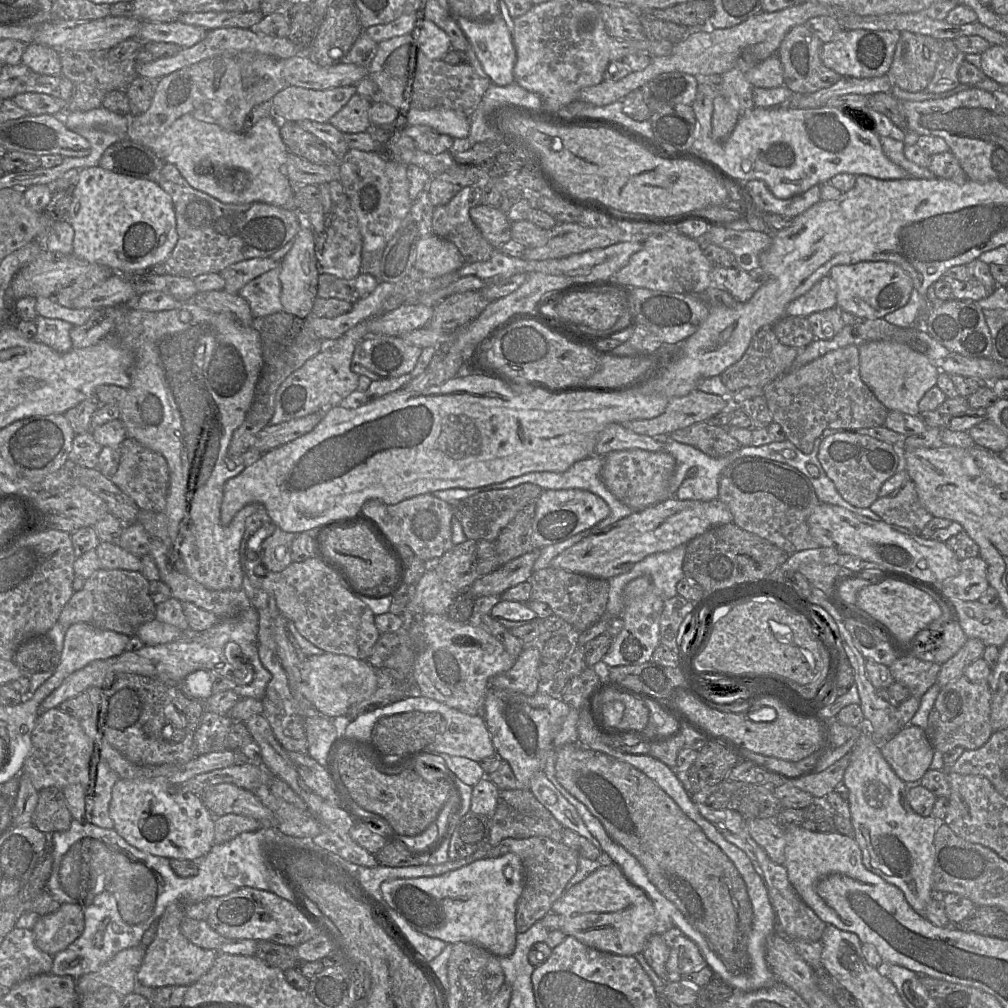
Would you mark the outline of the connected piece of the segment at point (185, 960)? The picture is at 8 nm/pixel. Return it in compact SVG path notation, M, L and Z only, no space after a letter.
M187 902L173 903L165 910L157 924L156 937L146 948L137 973L140 985L154 989L165 986L189 986L206 974L214 965L218 951L204 949L190 942L181 932Z

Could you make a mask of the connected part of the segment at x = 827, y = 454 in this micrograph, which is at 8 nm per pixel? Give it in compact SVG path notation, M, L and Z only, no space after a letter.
M855 431L831 434L822 439L818 459L826 475L834 483L841 497L851 505L859 508L869 508L879 496L883 483L897 472L899 456L892 444L858 434Z

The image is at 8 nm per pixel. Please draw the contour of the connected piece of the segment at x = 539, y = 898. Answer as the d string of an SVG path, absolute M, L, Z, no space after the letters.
M530 837L506 838L491 848L487 858L498 858L508 853L516 854L523 865L523 889L517 902L515 917L517 933L523 933L550 913L553 903L559 899L575 875L579 856L562 842L555 842L547 837Z

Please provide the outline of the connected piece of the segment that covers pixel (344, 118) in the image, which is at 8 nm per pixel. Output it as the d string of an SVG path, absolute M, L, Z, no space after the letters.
M355 93L328 122L344 134L368 131L372 125L368 115L371 106L368 99Z

